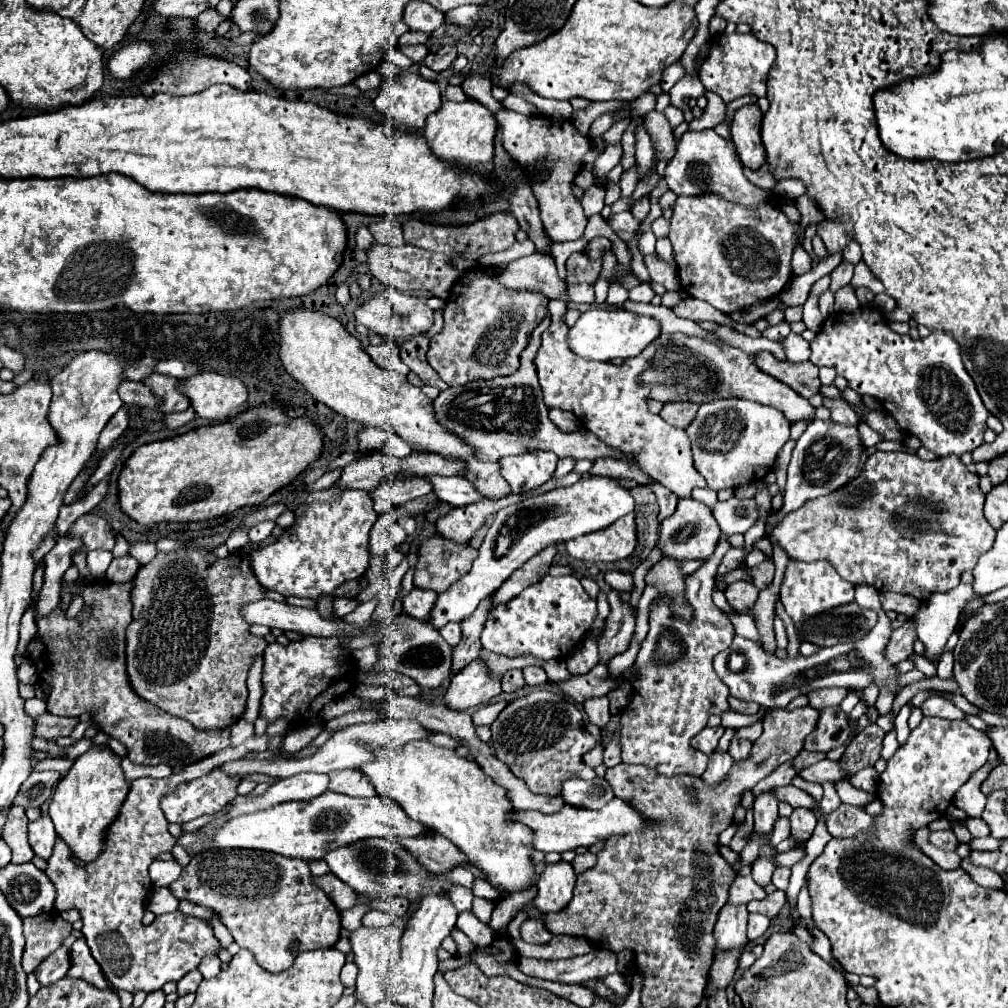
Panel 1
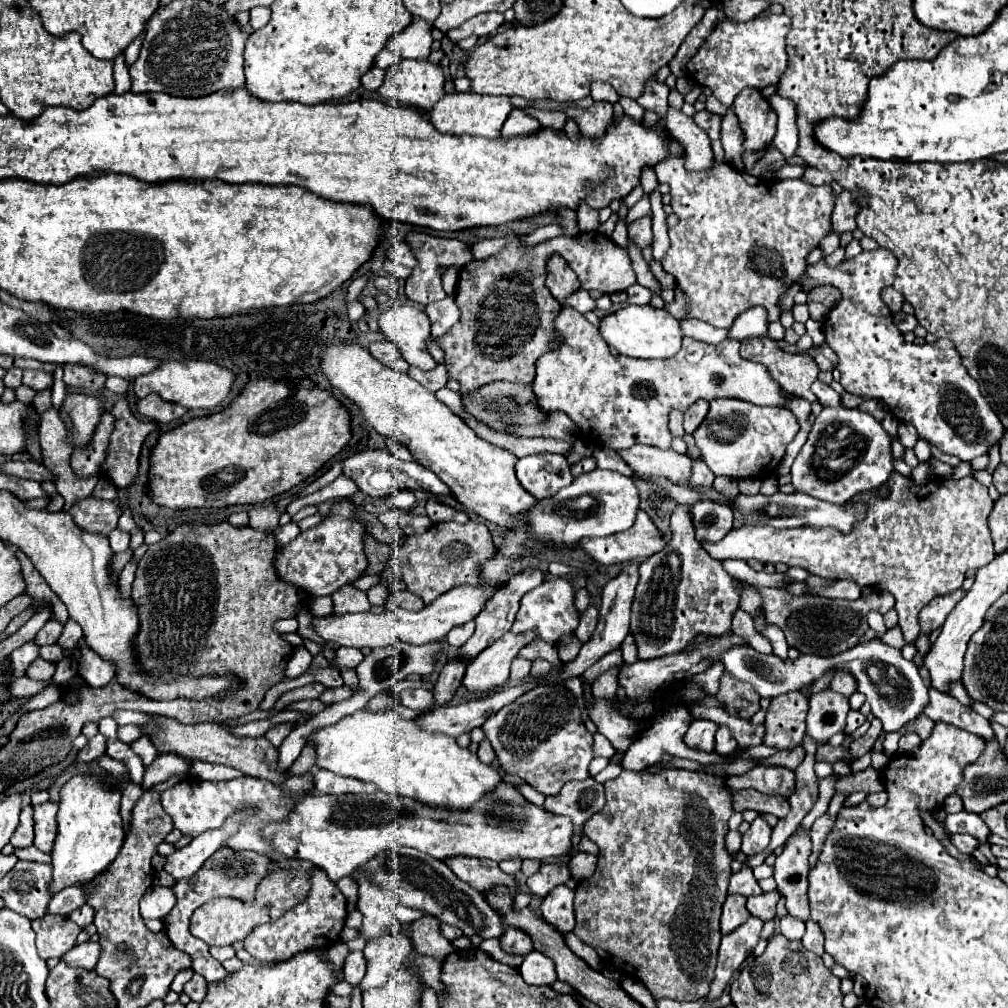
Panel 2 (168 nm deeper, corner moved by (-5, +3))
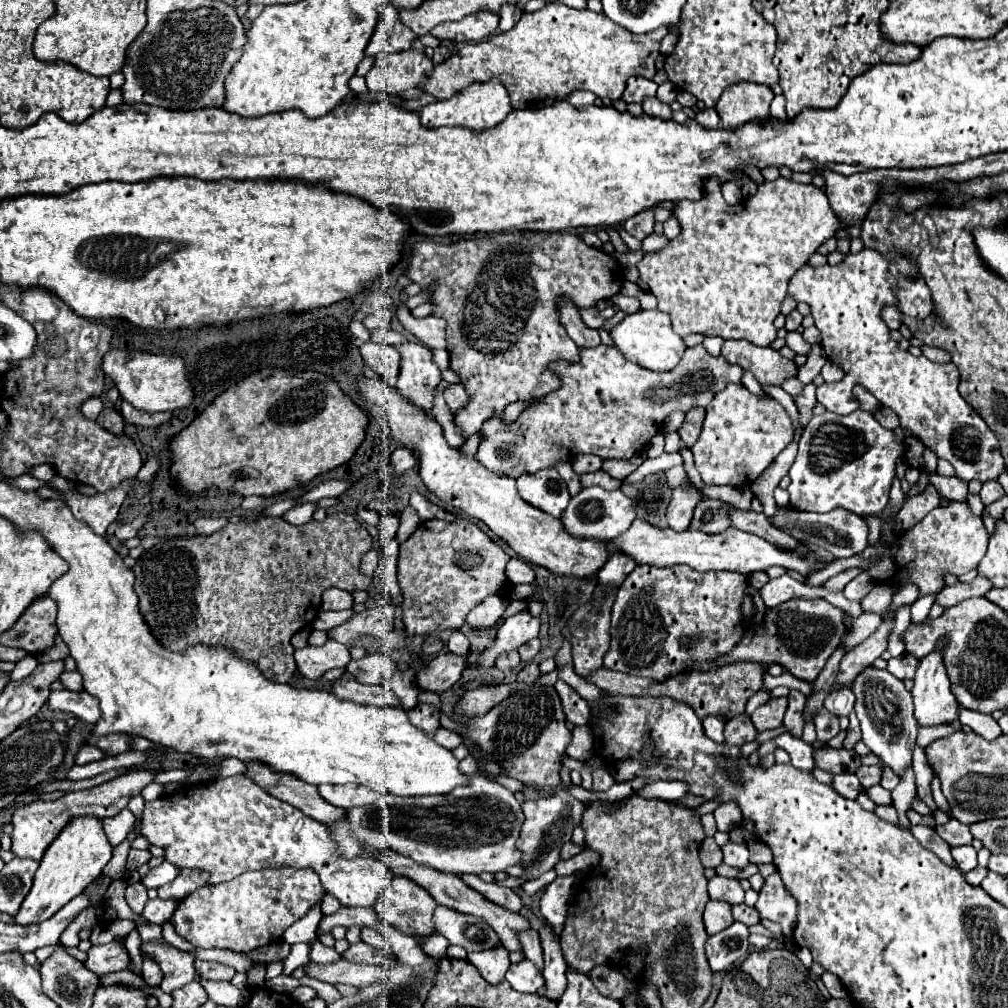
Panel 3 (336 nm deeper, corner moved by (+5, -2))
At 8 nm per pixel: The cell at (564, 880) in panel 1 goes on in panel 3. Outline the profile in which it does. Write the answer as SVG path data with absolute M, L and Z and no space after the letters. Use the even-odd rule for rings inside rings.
M544 922L540 928L540 938L542 938L542 950L544 950L544 996L548 1000L558 1002L568 986L566 982L566 966L564 966L564 956L560 954L560 944L558 938L552 934L552 928Z

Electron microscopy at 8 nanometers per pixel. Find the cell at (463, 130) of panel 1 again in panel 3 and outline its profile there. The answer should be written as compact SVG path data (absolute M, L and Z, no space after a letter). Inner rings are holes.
M492 78L488 82L476 82L476 84L470 84L468 88L456 92L452 98L448 100L440 100L440 102L432 102L432 104L426 104L422 110L420 110L420 118L422 118L422 124L426 128L440 128L440 126L466 126L466 128L472 128L472 130L486 130L488 126L496 126L500 124L506 116L508 116L508 110L512 110L510 106L510 98L508 98L508 92L504 88L504 84L498 80L498 78Z

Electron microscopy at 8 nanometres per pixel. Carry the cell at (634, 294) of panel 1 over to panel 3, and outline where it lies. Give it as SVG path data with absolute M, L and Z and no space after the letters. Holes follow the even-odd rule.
M616 294L616 298L612 298L612 302L618 304L620 310L626 312L626 314L634 314L634 312L640 310L638 298L630 298L630 296L624 296L624 294Z

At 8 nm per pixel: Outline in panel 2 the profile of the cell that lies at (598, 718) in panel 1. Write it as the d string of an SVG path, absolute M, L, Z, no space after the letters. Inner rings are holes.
M618 667L606 671L604 675L600 675L592 683L592 695L594 695L594 699L614 699L616 697L616 691L618 691L616 673L618 673Z

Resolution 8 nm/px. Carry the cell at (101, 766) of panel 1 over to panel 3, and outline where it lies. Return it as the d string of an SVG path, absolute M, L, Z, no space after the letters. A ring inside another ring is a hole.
M74 818L44 852L40 860L40 868L36 870L34 876L34 884L28 896L24 898L18 914L14 916L14 924L28 926L52 918L68 900L84 892L86 886L102 874L102 868L108 864L110 856L112 856L112 846L104 830L100 830L100 820Z

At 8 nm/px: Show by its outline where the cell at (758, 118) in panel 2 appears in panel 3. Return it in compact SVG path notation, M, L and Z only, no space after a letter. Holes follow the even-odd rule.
M736 82L722 92L716 112L724 128L738 128L750 120L768 118L772 98L774 92L764 84Z

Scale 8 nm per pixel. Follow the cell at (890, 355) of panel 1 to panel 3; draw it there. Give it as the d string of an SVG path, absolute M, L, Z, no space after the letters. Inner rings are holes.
M864 248L858 254L848 254L838 266L802 266L788 284L788 294L796 302L806 302L810 306L814 324L822 332L824 354L846 372L840 382L822 384L816 388L816 400L828 412L842 416L854 412L858 402L852 396L852 388L854 384L862 384L880 400L882 406L892 408L900 416L900 426L904 430L920 438L922 444L934 450L938 458L948 460L954 466L954 476L962 482L988 482L996 480L1004 472L998 438L958 392L960 374L956 366L934 364L924 356L916 358L910 352L900 350L880 316L884 306L896 306L916 320L932 314L932 296L916 262L902 254L886 258L876 250ZM892 264L898 268L900 276L896 290L888 282L888 270Z

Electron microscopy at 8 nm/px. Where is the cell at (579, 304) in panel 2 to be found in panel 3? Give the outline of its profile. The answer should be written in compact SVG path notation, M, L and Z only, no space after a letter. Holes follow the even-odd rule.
M598 308L580 310L580 316L582 316L582 320L586 322L586 326L590 326L590 328L594 328L594 330L604 328L604 322L606 322L606 320L600 316L600 310L598 310Z

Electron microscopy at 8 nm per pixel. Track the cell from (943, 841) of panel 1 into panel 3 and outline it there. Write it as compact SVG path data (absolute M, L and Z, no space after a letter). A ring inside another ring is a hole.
M956 846L956 848L952 848L952 858L954 858L956 866L962 872L970 872L970 870L974 870L978 866L976 850L972 846Z

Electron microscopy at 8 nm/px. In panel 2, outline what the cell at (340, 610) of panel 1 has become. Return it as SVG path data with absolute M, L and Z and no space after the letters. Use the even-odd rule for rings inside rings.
M314 597L310 603L310 609L314 615L330 615L334 611L332 597Z

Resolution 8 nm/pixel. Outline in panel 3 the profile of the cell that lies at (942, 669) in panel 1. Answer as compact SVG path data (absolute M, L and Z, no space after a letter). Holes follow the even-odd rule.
M960 708L960 722L964 726L970 726L976 734L984 736L984 738L998 738L1002 734L998 722L990 716L990 714L982 714L982 712L974 712L968 708Z

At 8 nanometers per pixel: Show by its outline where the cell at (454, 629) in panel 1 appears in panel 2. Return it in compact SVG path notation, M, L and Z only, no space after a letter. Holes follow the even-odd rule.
M468 621L464 625L458 625L458 627L450 629L450 633L446 635L446 641L448 641L448 645L452 649L458 649L458 647L462 647L470 639L472 633L474 633L474 621Z

